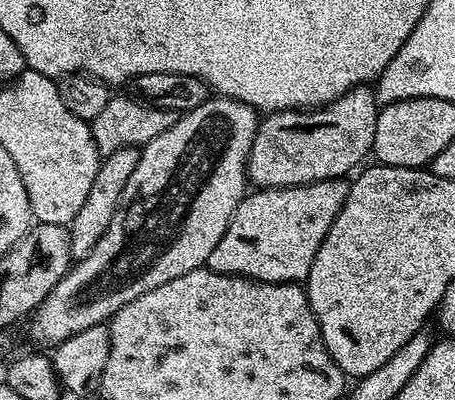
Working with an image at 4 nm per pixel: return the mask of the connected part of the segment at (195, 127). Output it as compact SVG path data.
M211 95L208 96L205 103L201 103L201 107L190 109L188 113L176 116L173 127L169 127L169 131L161 131L161 135L157 135L157 139L142 146L137 171L133 171L133 176L129 178L129 183L123 192L124 202L113 215L113 223L109 223L109 231L105 231L105 235L101 235L101 239L97 239L97 247L93 247L93 251L89 251L89 255L78 258L71 265L64 277L49 291L48 297L41 302L36 311L31 313L29 322L31 322L32 339L39 345L56 347L70 336L85 331L86 328L110 322L111 316L121 307L125 307L125 303L133 303L133 299L145 295L145 291L153 291L153 287L161 287L161 283L169 283L169 279L177 279L177 275L185 275L194 269L204 268L209 255L213 255L213 247L217 247L217 243L221 243L221 235L225 235L225 231L233 219L233 211L237 211L237 207L243 202L243 198L248 192L247 160L249 151L253 147L255 132L259 129L260 120L260 114L252 105L246 105L244 101L238 101L232 97Z

